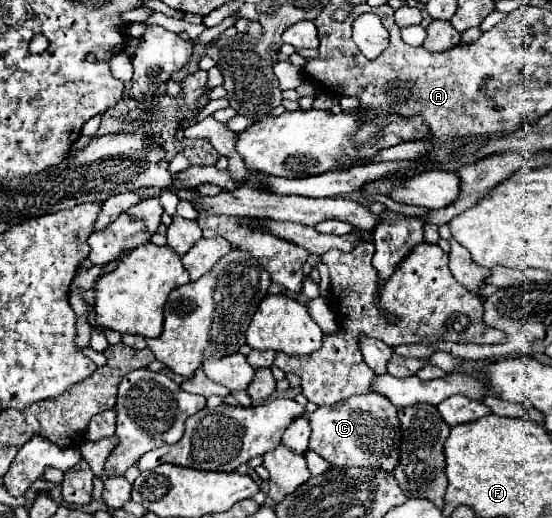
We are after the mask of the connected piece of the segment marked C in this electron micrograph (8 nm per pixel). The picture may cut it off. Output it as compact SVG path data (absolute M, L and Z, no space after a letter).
M378 392L354 394L332 406L318 406L316 412L310 414L310 428L310 448L332 466L374 466L392 472L398 462L400 422L394 404Z

